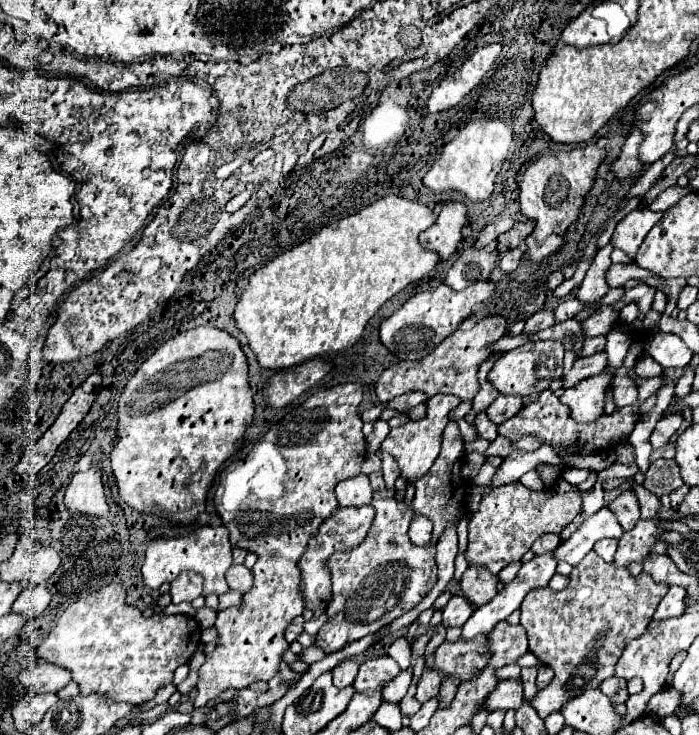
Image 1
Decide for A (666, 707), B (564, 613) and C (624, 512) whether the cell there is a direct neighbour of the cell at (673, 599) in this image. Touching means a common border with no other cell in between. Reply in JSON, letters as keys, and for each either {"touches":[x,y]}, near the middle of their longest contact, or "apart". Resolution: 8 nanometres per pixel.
{"A":"apart","B":{"touches":[659,602]},"C":"apart"}

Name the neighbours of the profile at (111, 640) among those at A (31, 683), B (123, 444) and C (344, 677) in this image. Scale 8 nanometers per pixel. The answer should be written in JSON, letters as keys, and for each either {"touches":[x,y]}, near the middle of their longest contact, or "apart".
{"A":{"touches":[58,666]},"B":"apart","C":"apart"}

